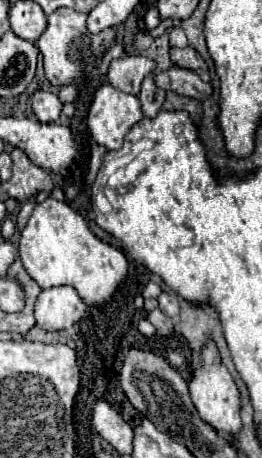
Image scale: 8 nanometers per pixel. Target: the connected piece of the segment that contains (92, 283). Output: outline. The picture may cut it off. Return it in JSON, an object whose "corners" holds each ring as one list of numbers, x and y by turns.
{"corners":[[46,198,34,208,26,228,22,230,18,250,28,276,36,280,40,288,62,284,74,286,86,304,102,304,108,300,128,274,126,256,114,246,98,240,76,210,54,198]]}

